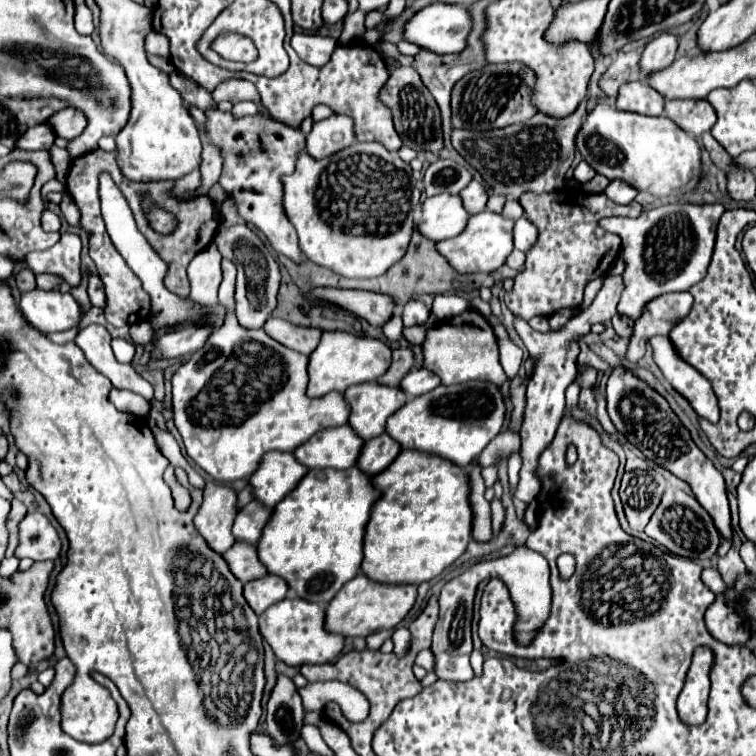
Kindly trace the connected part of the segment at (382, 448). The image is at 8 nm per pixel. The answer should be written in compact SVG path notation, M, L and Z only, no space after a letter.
M385 433L365 443L357 467L363 469L367 475L377 475L383 469L387 469L399 453L401 453L401 445Z

